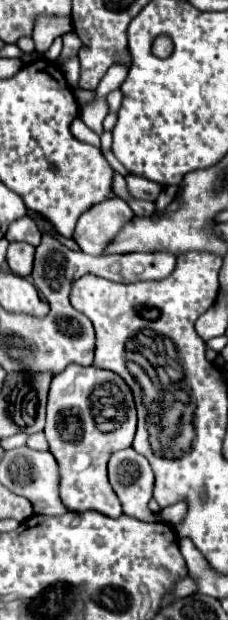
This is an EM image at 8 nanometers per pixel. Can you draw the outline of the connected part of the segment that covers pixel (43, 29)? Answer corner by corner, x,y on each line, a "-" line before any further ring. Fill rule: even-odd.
41,17
35,23
33,31
33,41
35,41
35,51
45,53
53,39
59,35
65,35
71,31
71,19
69,17

